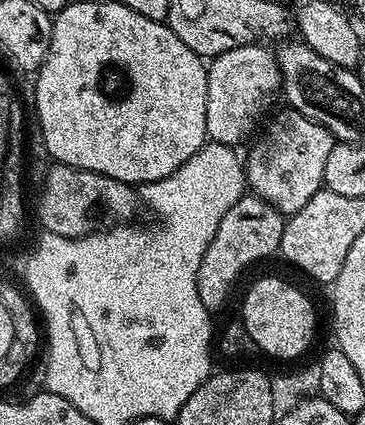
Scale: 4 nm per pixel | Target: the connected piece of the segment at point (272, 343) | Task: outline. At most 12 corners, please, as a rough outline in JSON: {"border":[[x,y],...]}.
{"border":[[281,277],[245,293],[239,320],[258,350],[289,361],[317,333],[313,301]]}

